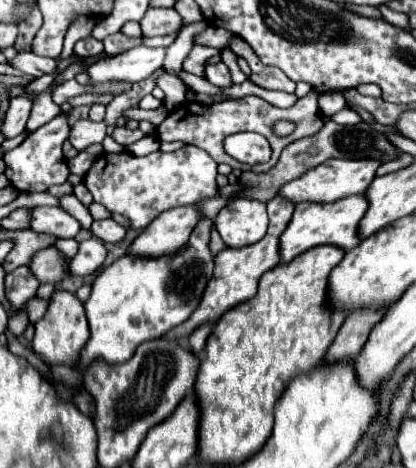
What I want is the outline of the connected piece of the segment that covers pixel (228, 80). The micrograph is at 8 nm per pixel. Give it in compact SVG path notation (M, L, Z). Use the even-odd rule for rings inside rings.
M224 62L208 66L206 68L206 80L214 86L232 86L232 76L230 76L228 66L224 66Z

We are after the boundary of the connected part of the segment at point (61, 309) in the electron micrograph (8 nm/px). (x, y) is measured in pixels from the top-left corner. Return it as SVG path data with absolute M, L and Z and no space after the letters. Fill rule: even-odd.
M56 290L48 302L48 310L44 318L40 318L36 324L36 334L32 342L32 350L36 354L42 354L42 358L48 364L66 364L74 366L82 346L88 342L88 320L84 312L84 304L76 298L76 294L66 290Z

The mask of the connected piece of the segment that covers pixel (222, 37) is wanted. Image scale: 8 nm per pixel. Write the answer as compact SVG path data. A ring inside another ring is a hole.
M208 26L198 38L198 44L206 44L206 46L214 46L218 50L224 50L224 46L228 46L228 38L234 38L234 34L230 30L224 28L216 28L216 26Z

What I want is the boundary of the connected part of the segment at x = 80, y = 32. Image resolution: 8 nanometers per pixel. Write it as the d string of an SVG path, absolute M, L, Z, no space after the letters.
M78 16L78 18L72 22L72 26L68 28L68 32L66 32L62 58L68 58L68 56L72 54L74 44L76 44L78 40L82 40L82 38L90 36L90 34L92 34L92 30L94 30L94 26L96 26L96 20L94 20L94 18L90 18L90 16Z

